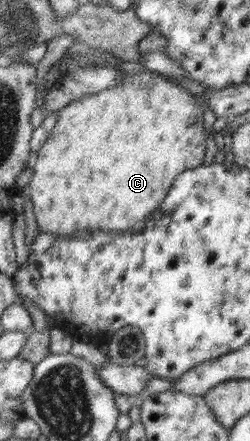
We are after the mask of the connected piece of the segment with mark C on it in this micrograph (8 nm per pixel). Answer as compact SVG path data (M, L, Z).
M137 72L127 74L124 80L115 87L104 89L90 96L83 96L58 110L56 124L49 132L49 137L37 152L37 157L32 161L33 177L27 184L26 195L33 203L34 214L41 232L56 236L68 236L77 230L105 230L118 232L125 230L139 231L145 227L148 215L159 207L165 199L173 180L182 171L192 170L203 165L205 160L205 129L203 128L204 107L195 99L195 96L183 88L177 81L168 79L156 72Z

